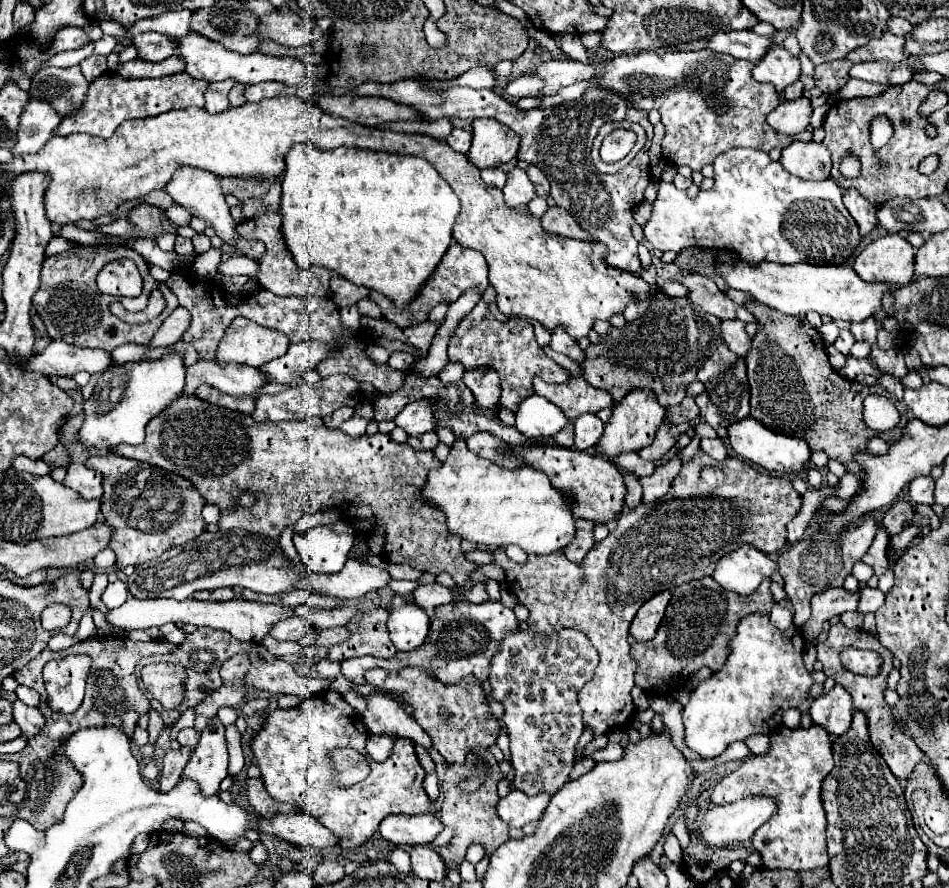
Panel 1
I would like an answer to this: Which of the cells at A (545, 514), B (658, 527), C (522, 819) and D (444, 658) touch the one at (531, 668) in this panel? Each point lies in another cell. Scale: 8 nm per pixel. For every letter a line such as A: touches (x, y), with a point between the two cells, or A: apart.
A: apart
B: touches (592, 646)
C: touches (533, 794)
D: touches (498, 649)

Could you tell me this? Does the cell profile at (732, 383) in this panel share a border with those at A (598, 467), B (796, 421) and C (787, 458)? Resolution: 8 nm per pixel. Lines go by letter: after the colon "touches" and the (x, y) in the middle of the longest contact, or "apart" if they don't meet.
A: apart
B: touches (749, 385)
C: touches (737, 420)

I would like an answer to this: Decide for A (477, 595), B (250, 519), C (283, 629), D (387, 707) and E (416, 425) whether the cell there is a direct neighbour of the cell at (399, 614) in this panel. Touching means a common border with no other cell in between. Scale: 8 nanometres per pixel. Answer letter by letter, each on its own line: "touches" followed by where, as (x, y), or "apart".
A: apart
B: apart
C: apart
D: apart
E: apart

